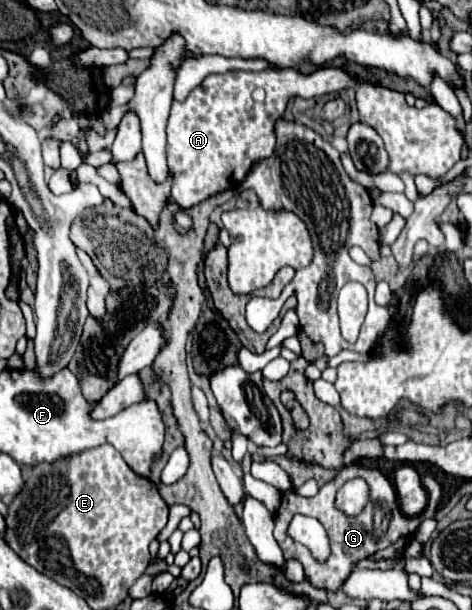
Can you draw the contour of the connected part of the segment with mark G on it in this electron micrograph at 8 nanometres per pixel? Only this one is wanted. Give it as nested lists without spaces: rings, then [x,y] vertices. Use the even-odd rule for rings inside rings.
[[[344,466],[344,468],[340,468],[340,470],[336,472],[336,476],[334,476],[330,482],[326,482],[326,484],[320,488],[320,492],[318,492],[316,496],[312,496],[312,498],[302,498],[302,496],[296,494],[294,490],[290,490],[290,492],[286,492],[286,494],[282,496],[282,504],[280,504],[280,508],[276,510],[276,514],[274,514],[274,538],[276,538],[276,542],[280,544],[286,560],[296,558],[296,560],[302,564],[302,568],[304,568],[304,578],[306,578],[314,588],[324,588],[326,592],[338,592],[338,590],[342,588],[344,580],[350,576],[350,572],[354,570],[354,566],[356,566],[360,560],[376,554],[378,550],[388,548],[388,546],[394,544],[400,536],[412,536],[426,518],[434,518],[434,516],[436,516],[436,506],[426,506],[426,510],[424,510],[422,514],[414,516],[414,518],[404,516],[404,514],[400,512],[400,508],[398,508],[396,498],[394,498],[390,478],[386,478],[380,470],[372,470],[372,468],[348,468],[348,466]],[[356,476],[364,478],[364,480],[370,484],[370,502],[368,502],[368,506],[364,508],[364,512],[362,512],[360,516],[348,518],[348,516],[344,516],[342,512],[338,512],[338,510],[334,508],[334,496],[336,496],[336,490],[338,490],[346,480],[356,478]],[[294,514],[314,516],[316,520],[320,520],[320,522],[324,524],[324,528],[326,528],[326,532],[328,532],[328,538],[330,538],[330,546],[332,546],[332,556],[328,558],[328,562],[318,564],[302,544],[294,542],[294,540],[286,534],[288,524],[290,524],[290,520],[292,520]]]

